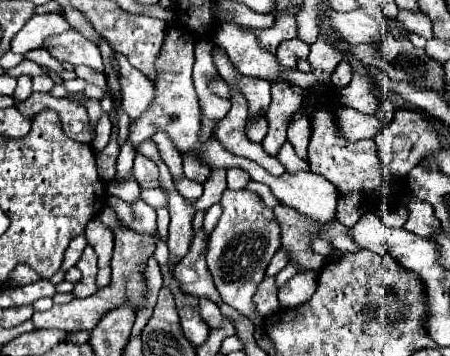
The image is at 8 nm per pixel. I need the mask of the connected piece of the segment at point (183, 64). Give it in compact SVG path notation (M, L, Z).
M171 25L167 29L163 47L161 47L155 63L154 101L148 111L131 123L129 139L131 139L133 145L139 145L141 141L153 137L159 130L165 131L181 151L189 151L191 145L197 145L201 111L199 111L193 81L191 81L193 61L195 61L195 55L193 55L191 35L185 33L185 29L179 29L179 27Z

